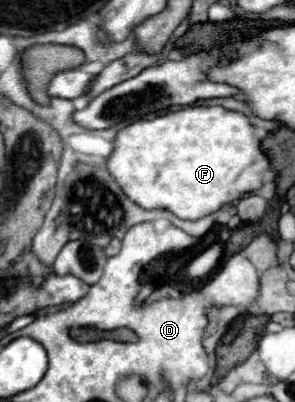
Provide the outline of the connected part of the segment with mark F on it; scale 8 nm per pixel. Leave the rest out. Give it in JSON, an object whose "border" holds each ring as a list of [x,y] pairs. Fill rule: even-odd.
{"border":[[[241,97],[211,99],[207,103],[221,107],[187,107],[181,111],[165,113],[155,119],[139,119],[117,133],[115,151],[109,157],[107,167],[133,203],[137,203],[143,209],[167,209],[175,213],[179,219],[195,221],[263,187],[263,177],[267,175],[267,171],[271,171],[271,161],[267,153],[261,149],[261,141],[255,137],[253,125],[263,127],[267,131],[275,131],[279,123],[253,115],[247,101],[243,101]]]}

